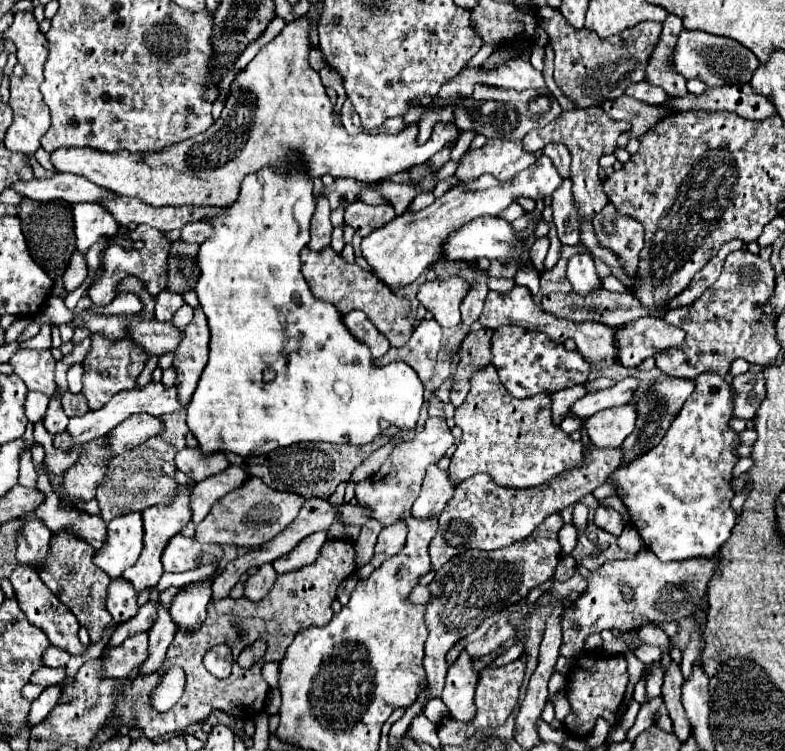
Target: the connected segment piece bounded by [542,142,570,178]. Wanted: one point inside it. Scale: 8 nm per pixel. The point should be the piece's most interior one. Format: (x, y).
(559, 153)

